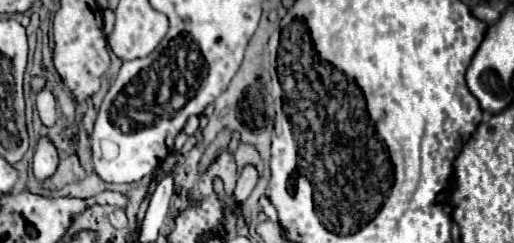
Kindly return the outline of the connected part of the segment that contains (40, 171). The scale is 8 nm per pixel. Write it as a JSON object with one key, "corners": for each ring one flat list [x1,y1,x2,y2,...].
{"corners":[[41,136,39,144,35,148,35,156,33,156,33,172,35,172,35,176,39,180,49,178,55,172,57,162,59,162,59,154,57,154,55,144,51,142,51,138]]}

